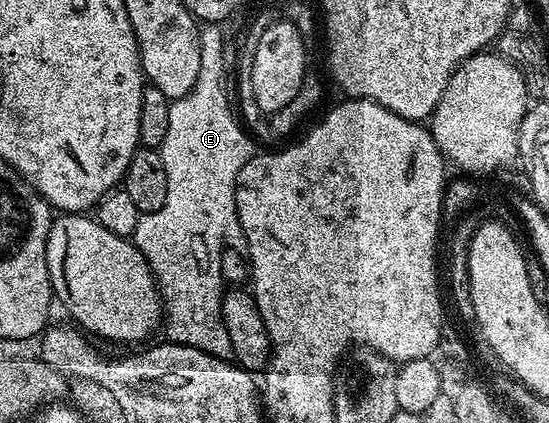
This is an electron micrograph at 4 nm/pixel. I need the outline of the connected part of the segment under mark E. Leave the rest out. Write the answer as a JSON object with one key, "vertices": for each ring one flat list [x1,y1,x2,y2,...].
{"vertices":[[206,25,201,28,200,73,196,85,184,97,173,100,168,113,168,137,160,148,164,161,164,173,168,173,168,198,164,205,152,213,140,217,132,242,142,251,148,261,150,272,158,282,158,293,164,308,165,338,182,346,192,346,204,353,222,359,222,351,232,351,232,343,222,343,222,296,224,282,221,275,221,255,225,235,241,236,242,227,236,213,236,181,240,169,256,154,255,140,236,114,235,104,226,96,226,59,222,56,221,26]]}

